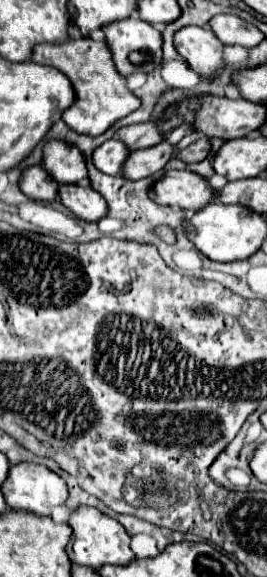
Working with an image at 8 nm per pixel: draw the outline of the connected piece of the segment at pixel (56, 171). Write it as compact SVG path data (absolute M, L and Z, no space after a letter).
M46 141L42 149L42 165L60 185L78 183L88 177L84 155L78 147L68 145L66 141Z

